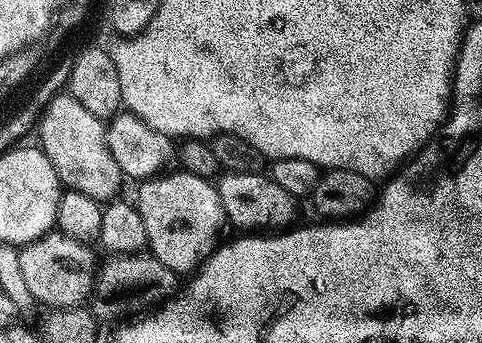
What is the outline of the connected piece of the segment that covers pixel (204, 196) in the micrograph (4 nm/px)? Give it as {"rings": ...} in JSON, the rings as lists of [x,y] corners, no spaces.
{"rings":[[[184,171],[170,173],[158,177],[148,177],[138,186],[137,208],[141,215],[141,223],[145,223],[147,249],[150,256],[165,263],[165,267],[169,267],[176,275],[184,275],[183,273],[187,272],[190,274],[192,271],[198,270],[203,262],[215,252],[221,241],[219,232],[222,231],[223,225],[225,226],[225,218],[219,190],[210,180]]]}

